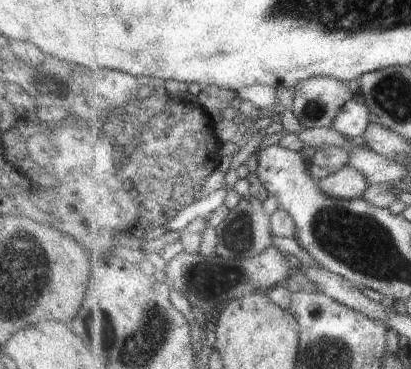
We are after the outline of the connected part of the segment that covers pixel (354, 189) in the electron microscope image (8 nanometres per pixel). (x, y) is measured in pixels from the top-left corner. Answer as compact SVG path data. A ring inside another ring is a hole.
M350 164L344 166L342 170L320 179L320 187L324 192L328 192L328 196L334 196L340 200L361 198L371 186L370 182L367 182L366 176Z

